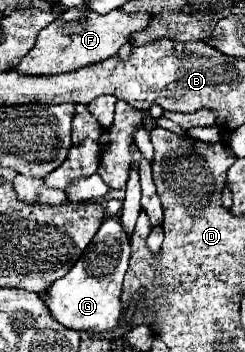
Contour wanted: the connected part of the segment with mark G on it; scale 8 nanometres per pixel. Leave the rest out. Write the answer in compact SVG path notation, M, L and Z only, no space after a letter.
M103 220L99 232L77 260L77 264L67 272L65 278L57 280L47 292L43 292L43 302L47 304L51 316L71 330L87 330L91 334L107 334L117 328L121 314L121 286L129 268L131 244L129 234L119 220Z

